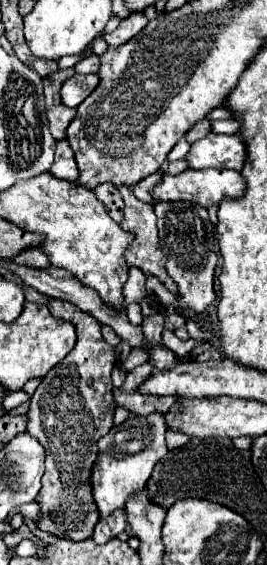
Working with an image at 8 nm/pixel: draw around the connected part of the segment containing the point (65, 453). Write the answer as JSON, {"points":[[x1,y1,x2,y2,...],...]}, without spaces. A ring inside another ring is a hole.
{"points":[[52,299,48,309,54,317,66,317,66,321,76,327,78,341,76,349,48,371,30,399,28,433,46,449,46,473,40,495,36,497,36,503,40,503,40,521,36,521,36,525,58,539,84,541,92,537,94,525,100,519,96,503,92,503,90,475,98,457,98,439,114,425,112,369,118,357,114,347,102,339,102,325,90,315,84,315,76,305]]}

